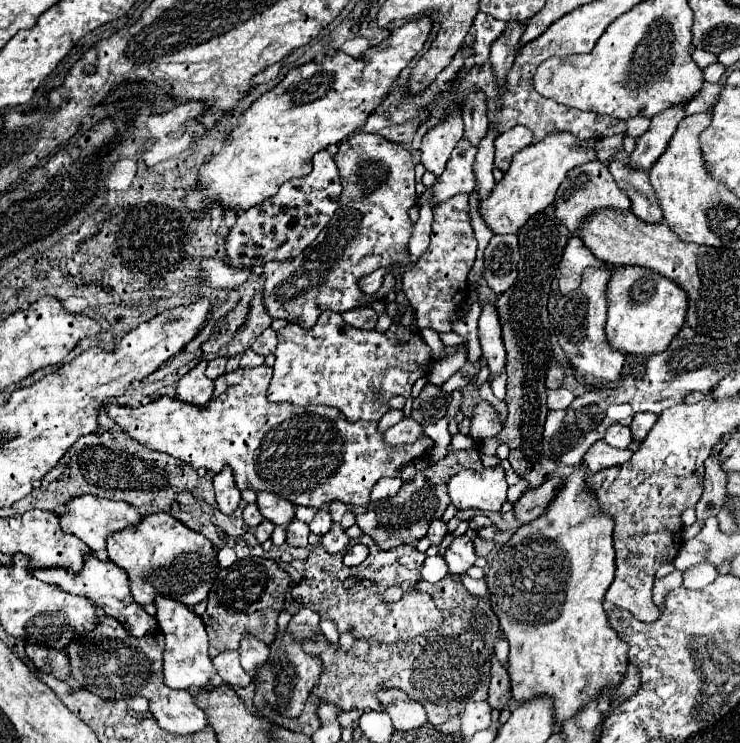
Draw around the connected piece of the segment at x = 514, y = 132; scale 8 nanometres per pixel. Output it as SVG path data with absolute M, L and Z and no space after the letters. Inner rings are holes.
M517 125L505 133L499 133L495 137L495 167L499 167L501 171L507 171L513 155L529 147L531 143L533 143L533 133L529 133L529 129L523 125Z

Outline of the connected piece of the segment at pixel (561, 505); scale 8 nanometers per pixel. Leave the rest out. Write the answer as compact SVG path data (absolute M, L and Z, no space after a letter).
M577 469L573 471L565 483L563 483L563 489L557 493L557 497L551 501L549 509L537 517L535 521L531 523L525 523L523 527L519 527L511 539L495 553L495 559L491 561L489 569L487 569L487 587L489 587L489 593L491 593L491 609L495 611L495 615L499 617L499 623L501 623L501 631L505 633L509 645L511 645L511 651L509 651L509 661L507 661L507 671L509 671L509 677L511 677L511 697L517 705L533 699L533 697L541 697L541 695L547 695L553 699L553 711L555 711L555 725L561 727L567 719L575 717L589 701L593 699L599 699L603 695L605 689L617 689L619 683L623 681L625 673L627 673L627 645L617 637L617 631L611 629L609 621L607 621L607 613L603 609L603 597L615 577L615 549L613 549L613 519L603 515L599 511L599 505L597 501L593 499L593 493L591 489L587 489L585 485L585 471Z

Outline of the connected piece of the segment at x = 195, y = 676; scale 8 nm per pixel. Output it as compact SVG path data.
M157 597L155 599L157 607L157 623L165 635L165 651L163 651L163 679L165 685L171 689L187 689L187 691L197 691L201 687L207 687L209 681L217 675L211 663L211 657L207 653L207 633L205 625L199 615L195 615L189 607L181 605L175 599L169 597Z

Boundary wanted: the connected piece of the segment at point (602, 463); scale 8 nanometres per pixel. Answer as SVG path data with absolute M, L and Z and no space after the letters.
M597 441L585 453L583 463L589 467L589 471L601 471L601 469L629 461L631 455L633 455L631 449L615 449L611 445L607 445L605 441Z

